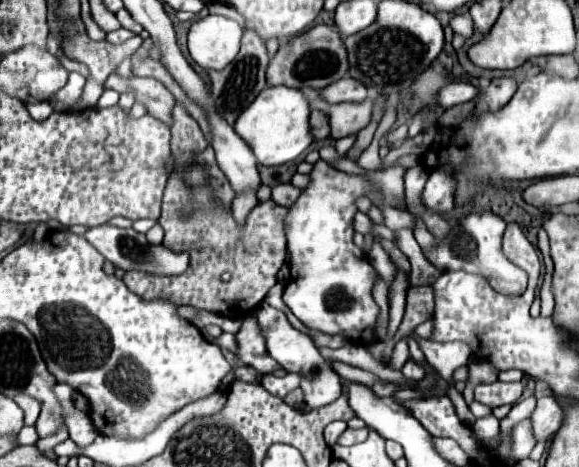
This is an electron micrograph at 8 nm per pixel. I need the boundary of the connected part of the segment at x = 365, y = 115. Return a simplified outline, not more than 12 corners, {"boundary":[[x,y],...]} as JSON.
{"boundary":[[309,95],[311,109],[329,117],[331,139],[355,135],[373,121],[373,99],[327,105]]}

